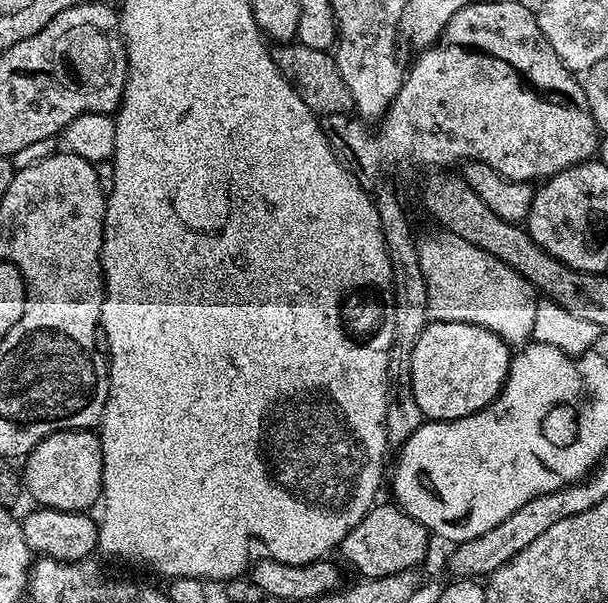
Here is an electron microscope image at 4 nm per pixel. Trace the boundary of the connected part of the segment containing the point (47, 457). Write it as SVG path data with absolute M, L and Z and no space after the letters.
M59 430L43 440L33 448L23 459L22 481L23 489L28 494L32 493L32 498L37 507L49 506L55 510L65 510L66 512L91 511L92 505L101 501L104 493L104 481L102 472L102 444L100 443L99 433L92 430Z

